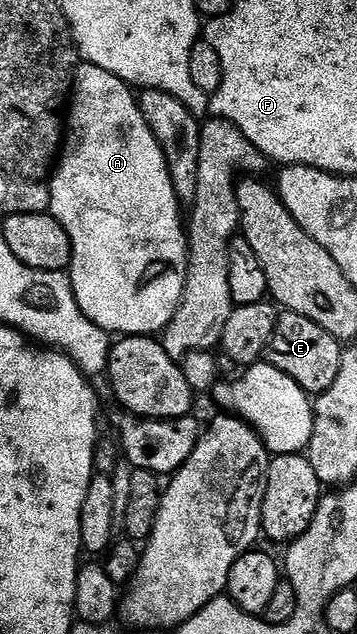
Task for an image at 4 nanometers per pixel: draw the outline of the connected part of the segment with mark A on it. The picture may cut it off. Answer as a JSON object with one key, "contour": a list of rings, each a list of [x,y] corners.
{"contour":[[[81,63],[76,69],[74,87],[70,93],[71,100],[66,108],[66,135],[62,140],[62,151],[58,156],[58,163],[50,176],[52,190],[52,207],[50,215],[64,227],[72,243],[72,263],[66,275],[72,281],[74,298],[86,318],[97,324],[102,331],[109,334],[125,336],[150,336],[155,337],[163,333],[164,327],[174,318],[178,306],[182,302],[182,294],[186,286],[188,273],[188,234],[185,221],[180,221],[182,205],[174,194],[174,186],[170,182],[170,174],[166,166],[166,158],[162,154],[160,144],[154,138],[150,126],[146,126],[146,118],[142,118],[140,105],[133,89],[121,82],[117,76],[106,70],[98,70],[98,66]]]}

